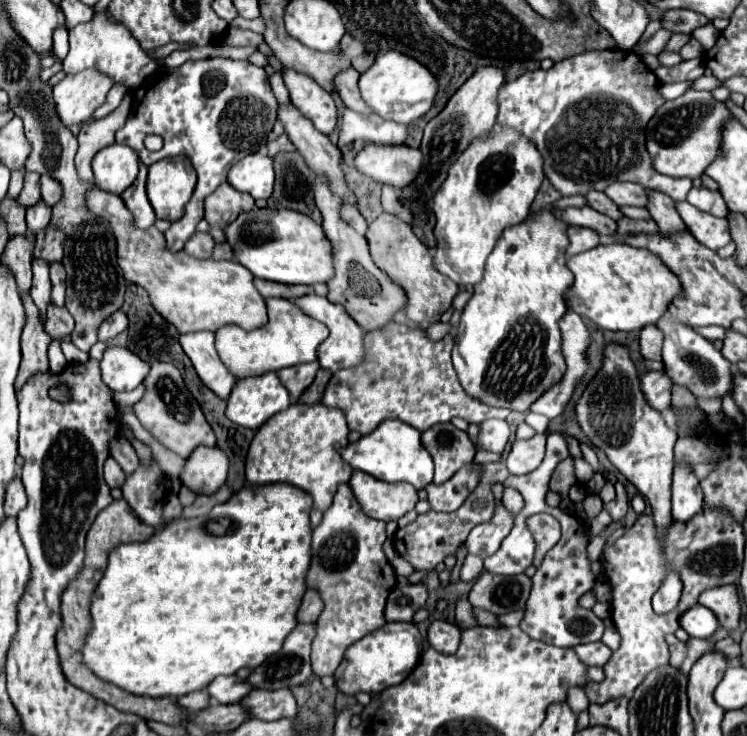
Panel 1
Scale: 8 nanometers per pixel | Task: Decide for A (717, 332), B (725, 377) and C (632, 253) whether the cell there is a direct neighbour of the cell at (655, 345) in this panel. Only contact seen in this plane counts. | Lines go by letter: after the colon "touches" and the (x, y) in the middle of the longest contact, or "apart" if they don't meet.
A: apart
B: touches (663, 339)
C: touches (645, 326)

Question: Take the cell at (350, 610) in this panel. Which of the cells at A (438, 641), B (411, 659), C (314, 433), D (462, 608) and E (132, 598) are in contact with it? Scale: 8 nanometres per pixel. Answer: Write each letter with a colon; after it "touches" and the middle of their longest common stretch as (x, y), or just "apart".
A: apart
B: touches (354, 642)
C: touches (334, 494)
D: apart
E: touches (310, 558)

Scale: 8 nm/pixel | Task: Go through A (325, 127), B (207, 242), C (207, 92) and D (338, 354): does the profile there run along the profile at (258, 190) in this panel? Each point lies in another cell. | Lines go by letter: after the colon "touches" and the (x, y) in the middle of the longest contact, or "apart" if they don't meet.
A: apart
B: apart
C: touches (239, 160)
D: apart

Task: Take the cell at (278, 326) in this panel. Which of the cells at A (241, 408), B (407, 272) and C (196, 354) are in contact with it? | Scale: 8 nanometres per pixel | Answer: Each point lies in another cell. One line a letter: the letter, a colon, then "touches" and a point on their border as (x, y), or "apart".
A: touches (257, 375)
B: apart
C: touches (221, 359)

